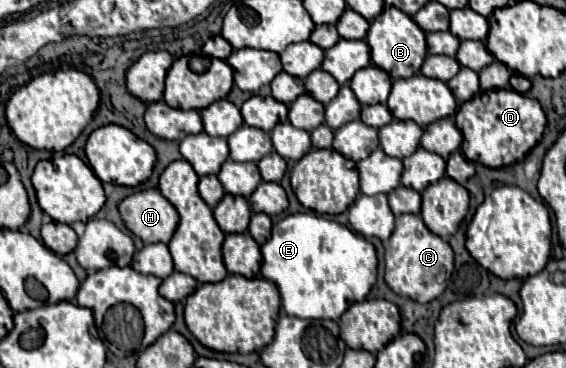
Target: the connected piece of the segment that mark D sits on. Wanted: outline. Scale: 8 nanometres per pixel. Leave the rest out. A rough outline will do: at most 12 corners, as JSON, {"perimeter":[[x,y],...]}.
{"perimeter":[[512,89],[456,113],[468,159],[506,167],[540,141],[546,115]]}

